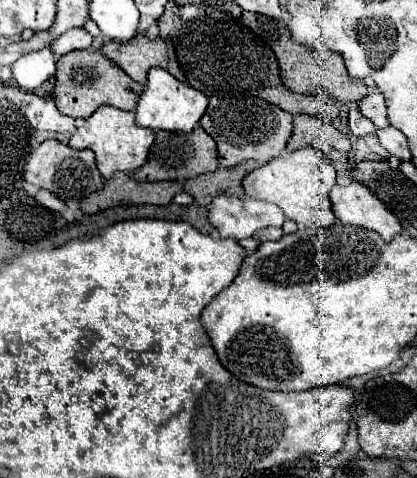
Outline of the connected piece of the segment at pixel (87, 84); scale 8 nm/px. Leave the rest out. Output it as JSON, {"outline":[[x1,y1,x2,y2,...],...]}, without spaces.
{"outline":[[94,49,70,51,56,61,56,85,52,91,52,99,56,107,68,117,86,119,102,105,134,111,140,93,142,93,142,85,130,79,122,69,116,67,116,63,112,63,100,51]]}

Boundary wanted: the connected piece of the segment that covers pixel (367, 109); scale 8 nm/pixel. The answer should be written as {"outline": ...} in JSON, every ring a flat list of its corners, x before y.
{"outline":[[374,91,374,93,370,93,368,97,364,97,362,101,358,101,358,109,360,109,360,113,362,113,364,117,368,117,376,127,384,129,384,127,390,125,390,123,388,123,388,115,386,115,386,101,384,101,384,97,382,97,378,91]]}

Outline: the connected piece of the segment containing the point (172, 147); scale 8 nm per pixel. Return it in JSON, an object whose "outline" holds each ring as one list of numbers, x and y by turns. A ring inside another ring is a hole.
{"outline":[[196,127,192,133,158,131,156,141,150,147,148,161,134,173,134,179,136,181,170,181,170,179,186,181,202,173,216,171,216,167,218,167,216,141,202,127]]}

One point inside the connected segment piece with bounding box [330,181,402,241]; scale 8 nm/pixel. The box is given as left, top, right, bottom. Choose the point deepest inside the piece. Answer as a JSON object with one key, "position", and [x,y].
{"position":[355,204]}

